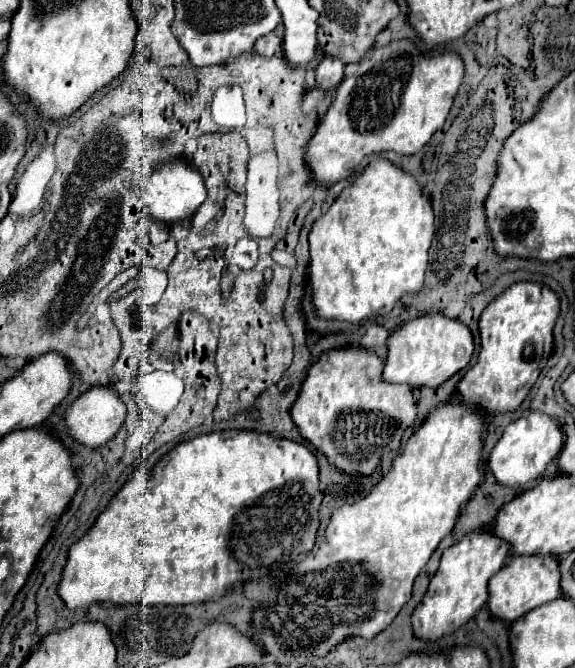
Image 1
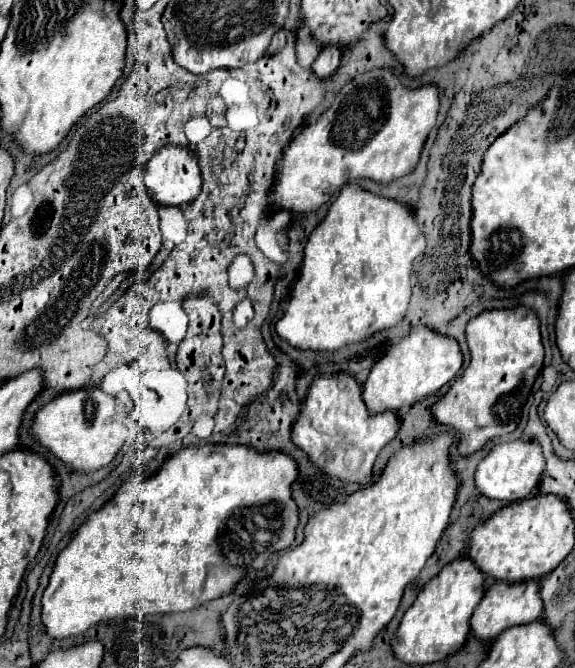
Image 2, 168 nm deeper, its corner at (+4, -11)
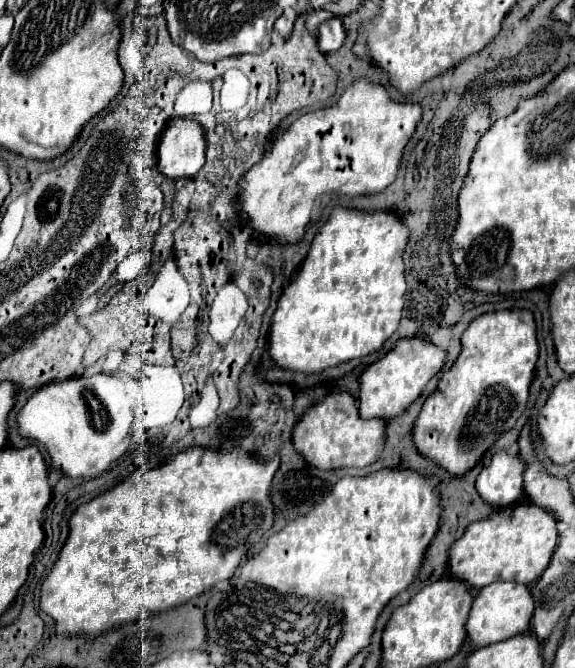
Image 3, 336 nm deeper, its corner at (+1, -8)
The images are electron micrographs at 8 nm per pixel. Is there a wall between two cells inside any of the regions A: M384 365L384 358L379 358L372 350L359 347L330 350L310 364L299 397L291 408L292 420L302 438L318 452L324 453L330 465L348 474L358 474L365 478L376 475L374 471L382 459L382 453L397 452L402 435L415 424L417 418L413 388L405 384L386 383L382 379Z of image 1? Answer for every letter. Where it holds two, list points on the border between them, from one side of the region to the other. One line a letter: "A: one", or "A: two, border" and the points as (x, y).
A: one

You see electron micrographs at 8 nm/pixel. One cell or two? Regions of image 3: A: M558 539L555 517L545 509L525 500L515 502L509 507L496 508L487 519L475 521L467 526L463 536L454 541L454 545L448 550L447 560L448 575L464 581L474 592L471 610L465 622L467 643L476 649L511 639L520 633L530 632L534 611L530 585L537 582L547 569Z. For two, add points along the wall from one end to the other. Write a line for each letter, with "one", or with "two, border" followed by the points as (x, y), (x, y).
A: two, border (529, 586), (520, 582), (495, 580), (474, 592)

